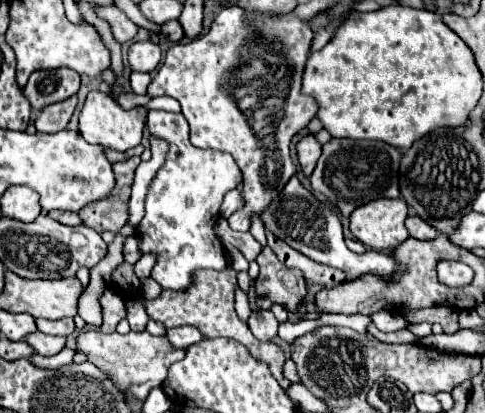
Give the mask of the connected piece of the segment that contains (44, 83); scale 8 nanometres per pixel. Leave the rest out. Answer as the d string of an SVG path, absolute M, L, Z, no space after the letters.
M47 69L37 71L29 77L23 95L29 99L33 109L41 109L49 103L63 101L79 91L79 73L73 69Z

